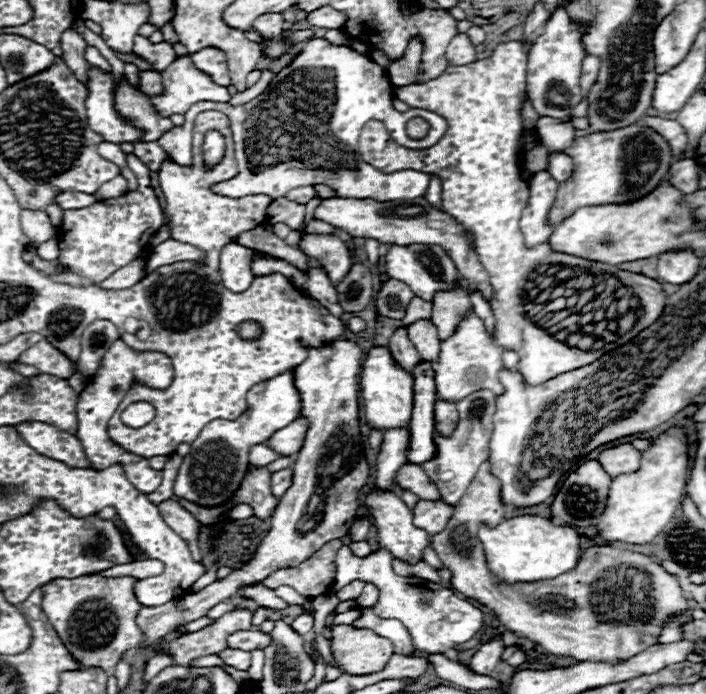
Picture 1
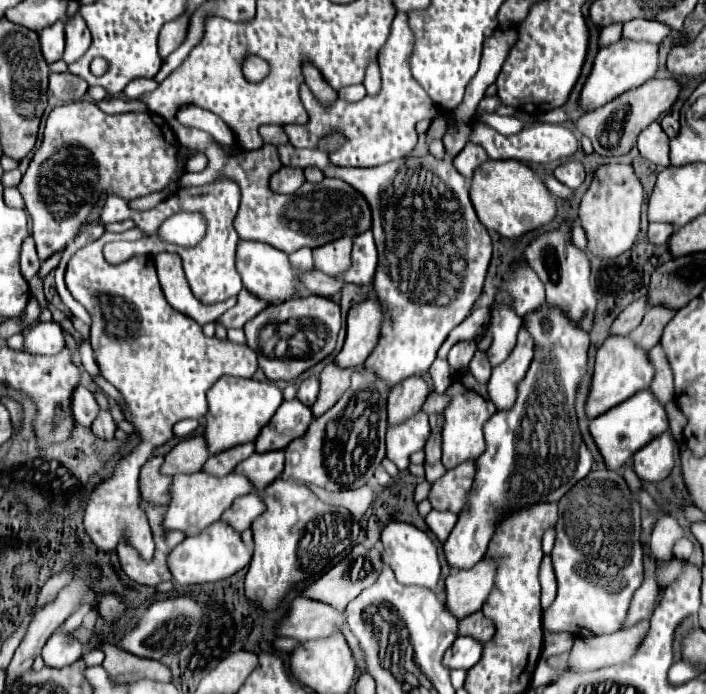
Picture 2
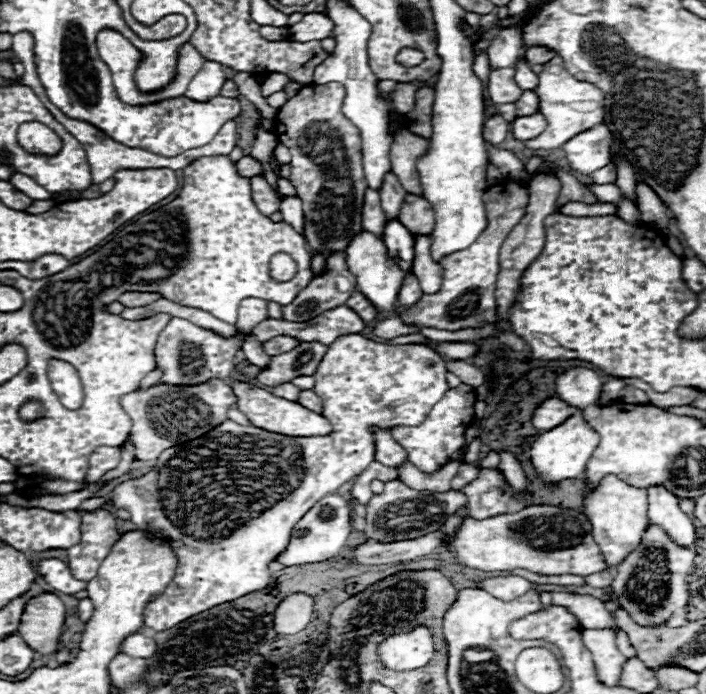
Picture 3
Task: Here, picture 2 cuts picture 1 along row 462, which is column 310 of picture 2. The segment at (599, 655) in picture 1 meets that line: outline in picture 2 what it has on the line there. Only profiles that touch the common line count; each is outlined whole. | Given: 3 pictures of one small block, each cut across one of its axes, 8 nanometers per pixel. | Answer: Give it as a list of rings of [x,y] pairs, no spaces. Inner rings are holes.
[[[308,484],[308,486],[320,500],[324,500],[326,504],[332,504],[332,506],[346,508],[354,518],[360,518],[372,502],[372,488],[370,486],[362,486],[358,490],[344,490],[344,492],[328,492],[328,490],[312,486],[312,484]]]

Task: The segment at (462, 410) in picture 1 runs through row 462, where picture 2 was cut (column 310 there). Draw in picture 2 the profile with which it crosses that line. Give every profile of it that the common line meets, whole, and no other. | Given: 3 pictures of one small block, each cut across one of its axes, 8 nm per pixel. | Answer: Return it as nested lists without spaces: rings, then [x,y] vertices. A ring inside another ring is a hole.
[[[358,368],[352,374],[350,388],[342,394],[334,408],[320,418],[314,418],[306,434],[286,446],[286,466],[282,478],[294,476],[300,482],[312,482],[326,490],[344,490],[354,482],[370,482],[376,464],[384,458],[386,434],[386,398],[388,384],[368,368]]]

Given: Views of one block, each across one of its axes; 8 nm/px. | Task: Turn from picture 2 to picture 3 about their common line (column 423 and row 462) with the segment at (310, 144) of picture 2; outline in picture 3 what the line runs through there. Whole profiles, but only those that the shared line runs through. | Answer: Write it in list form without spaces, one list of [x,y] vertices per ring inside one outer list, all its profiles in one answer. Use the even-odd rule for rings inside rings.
[[[98,446],[98,450],[94,450],[94,454],[90,456],[90,466],[86,470],[86,482],[96,482],[102,474],[106,474],[108,470],[116,468],[120,462],[120,448],[112,448],[112,446]]]

